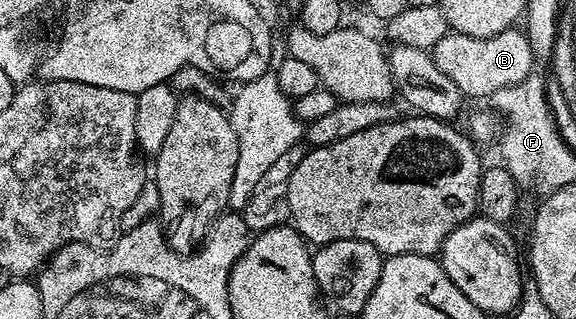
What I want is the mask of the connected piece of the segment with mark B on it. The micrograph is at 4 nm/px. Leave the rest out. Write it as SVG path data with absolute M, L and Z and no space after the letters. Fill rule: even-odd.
M518 27L508 28L491 37L473 37L448 31L434 45L432 56L436 67L440 67L440 71L444 71L444 75L448 75L452 83L456 83L456 87L460 87L462 96L466 99L493 98L496 91L500 91L505 85L520 83L535 68L534 49Z

